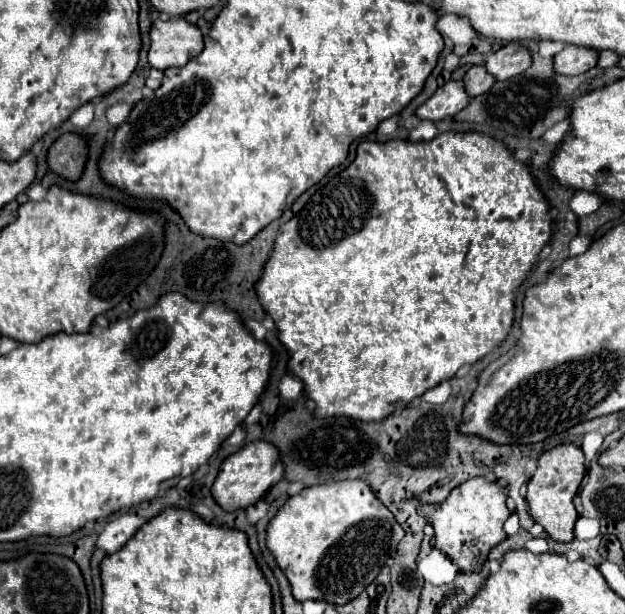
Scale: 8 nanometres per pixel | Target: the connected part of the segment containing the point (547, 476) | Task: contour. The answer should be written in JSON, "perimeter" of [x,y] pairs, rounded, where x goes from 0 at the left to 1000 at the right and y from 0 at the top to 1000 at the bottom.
{"perimeter":[[[901,721],[875,738],[869,738],[859,748],[859,764],[853,770],[853,777],[846,780],[843,790],[843,819],[846,819],[846,839],[869,855],[869,862],[875,865],[875,871],[894,884],[910,884],[917,881],[917,855],[926,842],[920,822],[917,822],[917,809],[926,800],[930,780],[936,777],[936,741],[930,735],[930,728],[917,725],[917,721]]]}

